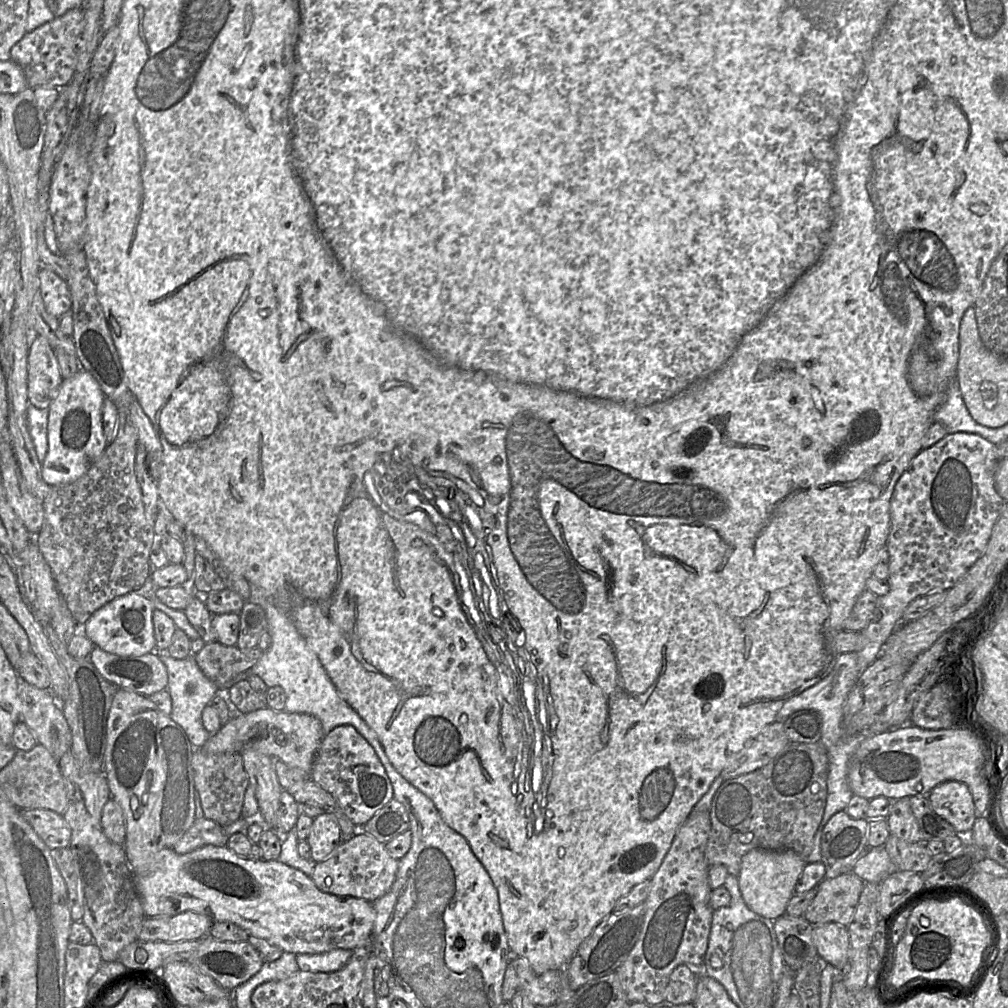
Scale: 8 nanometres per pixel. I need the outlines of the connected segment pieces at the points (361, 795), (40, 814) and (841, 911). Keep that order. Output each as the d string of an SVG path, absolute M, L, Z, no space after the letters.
M340 725L323 737L310 777L329 792L344 814L362 827L393 797L393 787L375 750L352 725Z
M20 809L22 817L51 849L69 847L71 828L63 815L49 809Z
M853 871L825 877L803 917L812 925L837 923L848 926L855 914L864 881Z

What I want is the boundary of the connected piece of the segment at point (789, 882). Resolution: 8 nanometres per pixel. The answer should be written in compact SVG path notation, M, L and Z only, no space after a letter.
M760 848L750 850L742 858L738 875L739 889L747 907L773 921L784 915L805 864L806 862L792 850L771 851Z

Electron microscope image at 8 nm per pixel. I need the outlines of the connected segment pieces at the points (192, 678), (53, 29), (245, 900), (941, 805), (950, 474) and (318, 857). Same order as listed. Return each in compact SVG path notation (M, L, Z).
M155 648L155 652L167 670L168 682L166 689L172 701L172 710L169 716L182 727L195 748L201 747L212 735L204 728L201 714L218 688L202 673L195 661L194 655L191 654L184 659L175 659L169 655L167 649L160 650Z
M81 6L67 11L33 31L26 32L12 46L10 60L22 69L29 88L34 89L38 86L60 88L71 81L80 54L83 30L84 12Z
M205 845L187 854L178 854L173 848L165 848L152 859L152 864L146 872L134 876L135 888L141 900L142 908L146 916L174 916L185 911L194 911L208 916L213 922L231 922L246 930L250 936L256 936L267 940L271 945L281 948L284 952L293 954L319 954L333 949L354 950L357 945L368 938L371 938L376 912L373 903L363 898L350 896L338 896L319 890L311 877L301 870L291 867L279 860L253 860L247 856L237 855L227 845L214 846Z
M948 780L936 785L928 794L933 810L949 822L957 833L969 833L976 819L976 808L968 786Z
M966 432L947 434L943 439L931 447L920 450L920 452L912 459L909 466L897 480L890 498L889 532L885 545L889 552L889 576L887 579L889 591L885 595L877 597L876 607L872 614L871 620L861 631L859 631L860 650L857 651L857 666L860 674L881 654L883 645L894 632L894 630L901 624L903 611L912 600L931 591L947 591L948 589L952 588L984 553L994 524L999 518L1005 504L1005 500L999 495L995 486L994 474L1000 459L1001 458L998 454L997 446L977 434Z
M329 812L315 817L306 840L311 848L311 858L317 863L326 860L343 841L336 817Z

